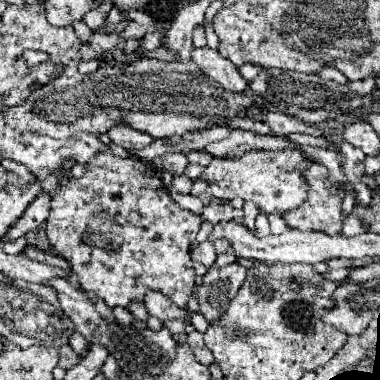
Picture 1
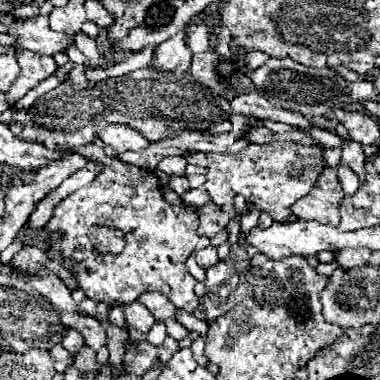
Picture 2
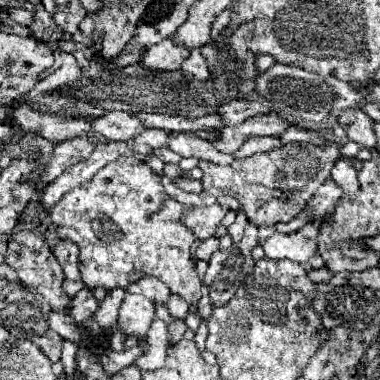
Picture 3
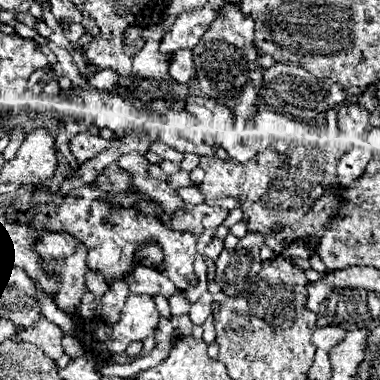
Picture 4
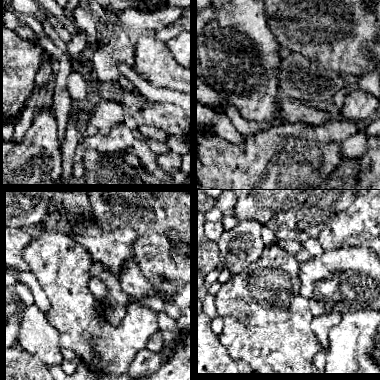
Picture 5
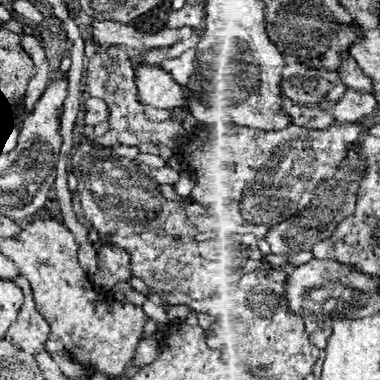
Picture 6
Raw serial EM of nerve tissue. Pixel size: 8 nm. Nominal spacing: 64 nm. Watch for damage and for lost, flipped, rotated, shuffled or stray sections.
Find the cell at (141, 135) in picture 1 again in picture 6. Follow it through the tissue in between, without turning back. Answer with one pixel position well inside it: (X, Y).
(97, 112)

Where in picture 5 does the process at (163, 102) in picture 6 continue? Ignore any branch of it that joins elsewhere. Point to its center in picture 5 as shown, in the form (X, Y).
(153, 62)

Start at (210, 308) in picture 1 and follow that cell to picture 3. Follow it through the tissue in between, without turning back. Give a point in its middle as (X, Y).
(227, 269)

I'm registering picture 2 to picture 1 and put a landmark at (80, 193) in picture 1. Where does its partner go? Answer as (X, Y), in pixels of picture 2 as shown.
(80, 200)

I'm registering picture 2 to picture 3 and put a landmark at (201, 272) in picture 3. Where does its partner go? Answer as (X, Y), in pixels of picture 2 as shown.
(201, 279)

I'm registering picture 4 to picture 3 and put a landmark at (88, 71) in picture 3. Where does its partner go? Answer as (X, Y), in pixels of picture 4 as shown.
(83, 71)

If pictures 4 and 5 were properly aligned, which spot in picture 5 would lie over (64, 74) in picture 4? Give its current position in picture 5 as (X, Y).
(74, 76)

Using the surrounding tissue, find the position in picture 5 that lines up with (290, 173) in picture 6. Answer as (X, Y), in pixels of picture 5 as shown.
(294, 168)

